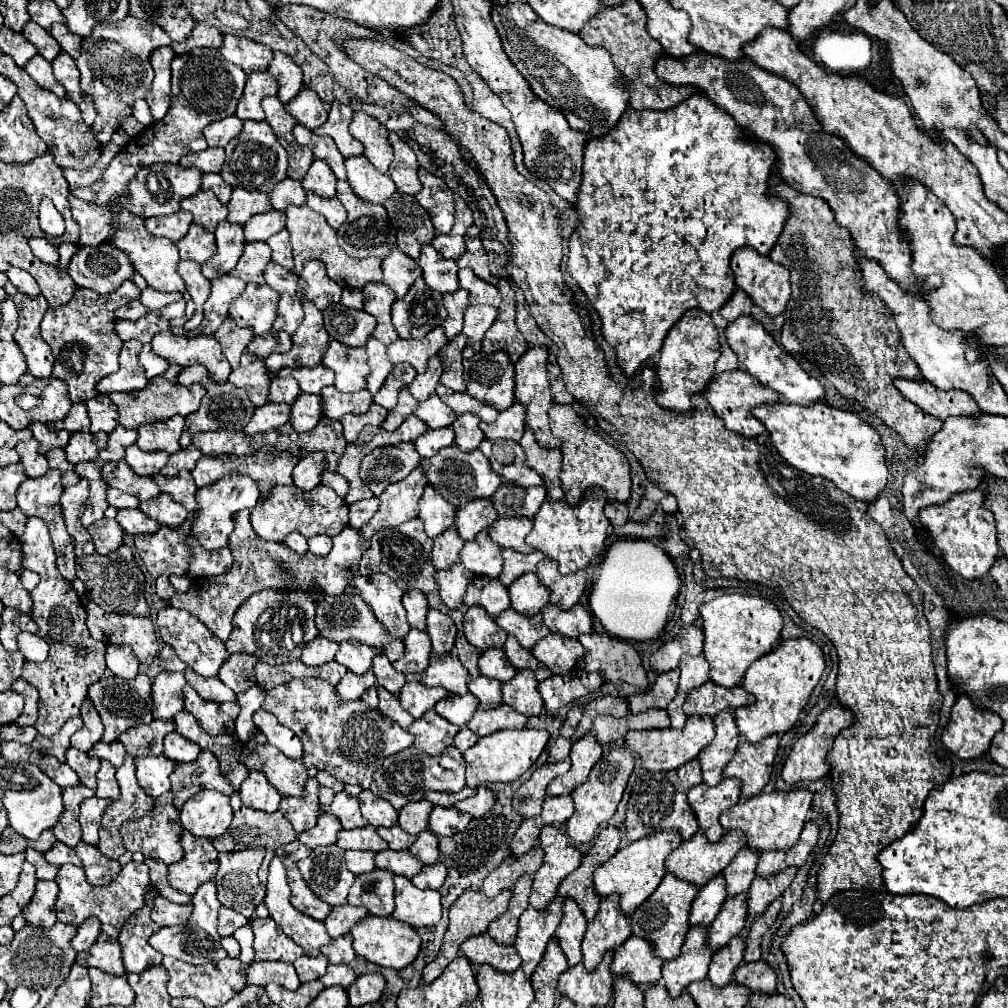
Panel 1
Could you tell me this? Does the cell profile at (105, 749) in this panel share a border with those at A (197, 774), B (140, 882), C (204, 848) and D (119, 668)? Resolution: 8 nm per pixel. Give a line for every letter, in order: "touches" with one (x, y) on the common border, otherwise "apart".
A: apart
B: apart
C: apart
D: apart

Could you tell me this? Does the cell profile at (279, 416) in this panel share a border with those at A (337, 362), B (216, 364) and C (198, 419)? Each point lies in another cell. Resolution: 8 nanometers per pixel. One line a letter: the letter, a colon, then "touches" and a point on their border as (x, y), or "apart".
A: apart
B: apart
C: touches (250, 419)

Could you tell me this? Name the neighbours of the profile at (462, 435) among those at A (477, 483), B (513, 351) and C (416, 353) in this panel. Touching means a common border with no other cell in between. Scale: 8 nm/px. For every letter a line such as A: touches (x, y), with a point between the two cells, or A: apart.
A: touches (463, 450)
B: apart
C: apart

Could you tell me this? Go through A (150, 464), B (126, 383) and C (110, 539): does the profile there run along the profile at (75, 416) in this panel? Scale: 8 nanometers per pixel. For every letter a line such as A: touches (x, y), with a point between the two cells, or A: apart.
A: apart
B: apart
C: apart

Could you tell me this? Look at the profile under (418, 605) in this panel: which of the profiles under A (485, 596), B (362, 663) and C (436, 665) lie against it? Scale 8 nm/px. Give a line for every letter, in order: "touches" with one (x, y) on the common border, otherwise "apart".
A: apart
B: apart
C: apart

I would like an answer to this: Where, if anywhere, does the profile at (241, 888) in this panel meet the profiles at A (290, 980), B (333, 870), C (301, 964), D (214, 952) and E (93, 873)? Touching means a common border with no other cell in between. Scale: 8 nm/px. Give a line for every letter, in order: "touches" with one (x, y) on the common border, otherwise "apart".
A: apart
B: apart
C: apart
D: touches (216, 892)
E: apart

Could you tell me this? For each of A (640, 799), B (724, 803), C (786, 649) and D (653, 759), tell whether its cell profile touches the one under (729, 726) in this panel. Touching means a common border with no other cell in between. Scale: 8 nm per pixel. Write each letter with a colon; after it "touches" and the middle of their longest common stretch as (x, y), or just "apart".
A: touches (700, 768)
B: touches (711, 786)
C: touches (736, 725)
D: touches (712, 739)

